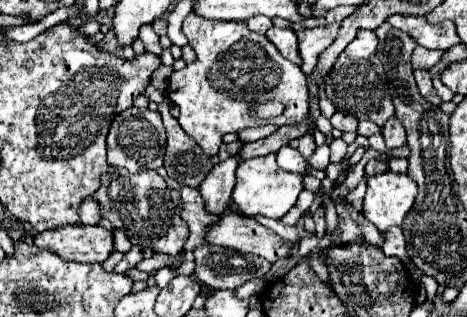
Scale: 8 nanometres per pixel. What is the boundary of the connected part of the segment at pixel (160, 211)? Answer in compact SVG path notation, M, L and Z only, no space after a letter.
M124 169L110 171L96 191L94 199L100 203L102 215L116 227L122 229L132 245L152 249L154 253L178 255L188 239L188 225L180 217L182 201L180 193L172 189L156 171L130 173Z

